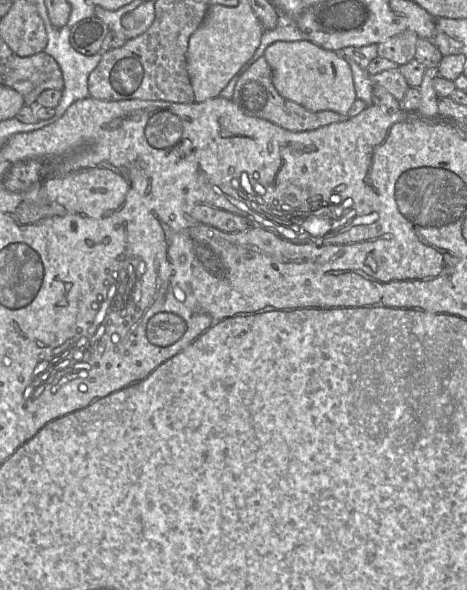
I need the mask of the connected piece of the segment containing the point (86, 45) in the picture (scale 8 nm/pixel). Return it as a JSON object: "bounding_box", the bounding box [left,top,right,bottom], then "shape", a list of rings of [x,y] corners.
{"bounding_box":[70,16,109,56],"shape":[[[96,16],[84,18],[71,28],[70,43],[76,51],[91,56],[101,51],[109,31],[109,27]]]}

